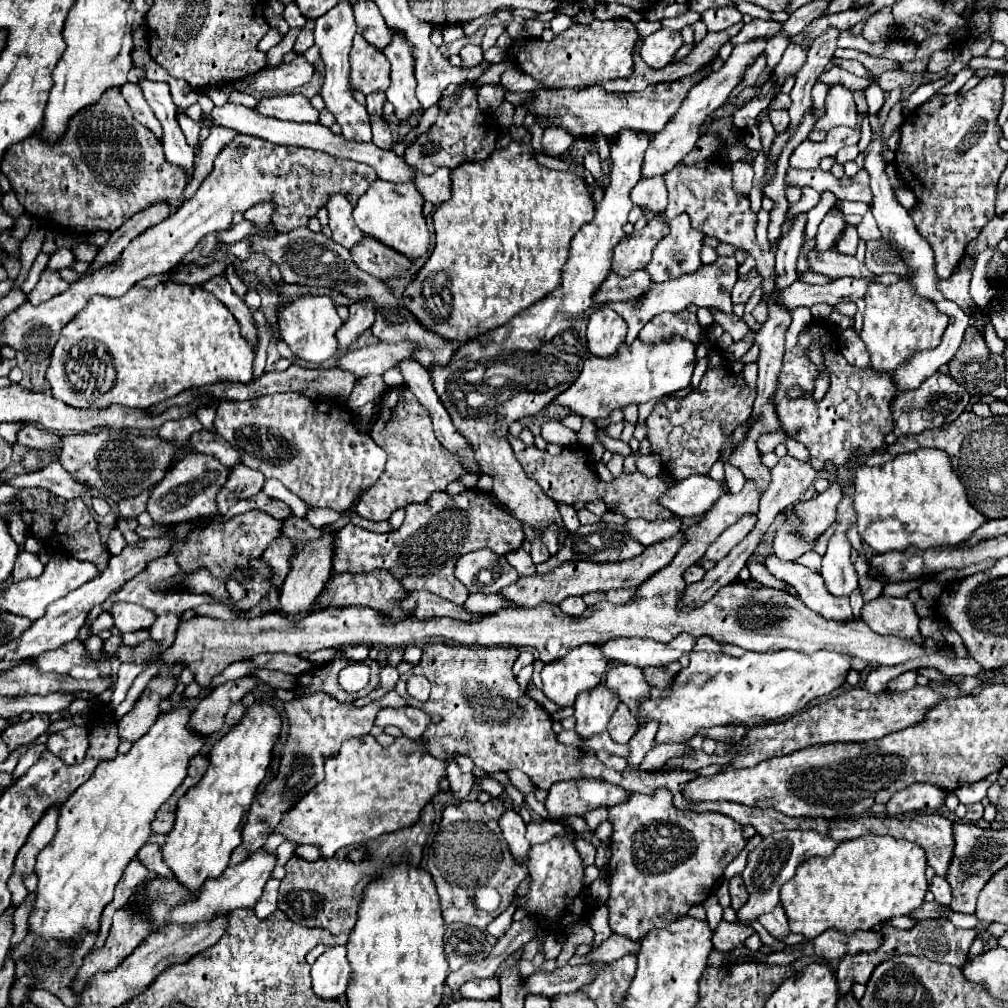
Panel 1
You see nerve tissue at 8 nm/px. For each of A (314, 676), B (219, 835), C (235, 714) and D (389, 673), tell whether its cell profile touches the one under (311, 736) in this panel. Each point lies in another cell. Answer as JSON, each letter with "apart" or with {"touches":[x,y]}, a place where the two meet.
{"A":{"touches":[326,693]},"B":{"touches":[241,829]},"C":"apart","D":{"touches":[380,697]}}

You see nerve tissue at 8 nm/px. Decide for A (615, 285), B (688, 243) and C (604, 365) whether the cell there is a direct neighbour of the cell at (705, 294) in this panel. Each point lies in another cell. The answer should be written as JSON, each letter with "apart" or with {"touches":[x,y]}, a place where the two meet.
{"A":{"touches":[621,301]},"B":{"touches":[679,276]},"C":{"touches":[631,344]}}

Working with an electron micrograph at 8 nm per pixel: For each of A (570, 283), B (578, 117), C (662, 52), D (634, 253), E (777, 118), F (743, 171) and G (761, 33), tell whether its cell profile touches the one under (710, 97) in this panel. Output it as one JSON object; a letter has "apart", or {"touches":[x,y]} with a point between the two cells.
{"A":{"touches":[643,160]},"B":{"touches":[678,109]},"C":"apart","D":"apart","E":"apart","F":"apart","G":{"touches":[750,41]}}

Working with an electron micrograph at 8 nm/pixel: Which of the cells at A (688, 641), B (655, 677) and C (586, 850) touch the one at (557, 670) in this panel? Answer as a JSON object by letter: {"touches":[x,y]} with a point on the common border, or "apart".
{"A":{"touches":[604,655]},"B":"apart","C":"apart"}

